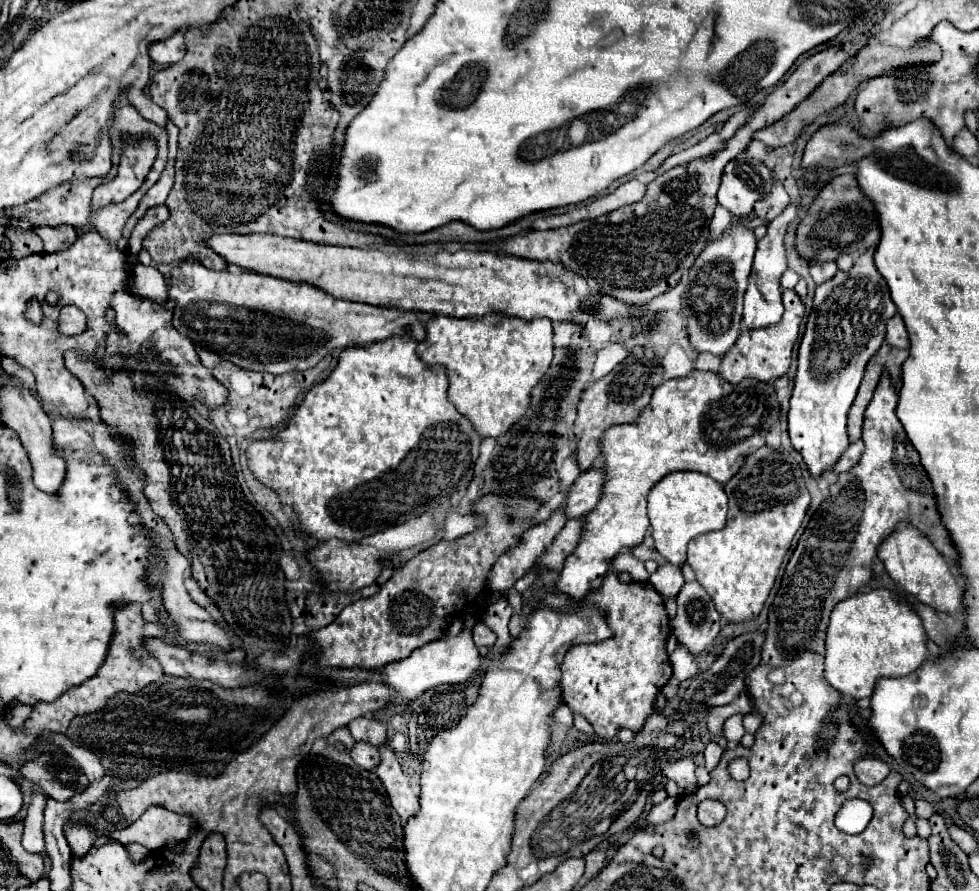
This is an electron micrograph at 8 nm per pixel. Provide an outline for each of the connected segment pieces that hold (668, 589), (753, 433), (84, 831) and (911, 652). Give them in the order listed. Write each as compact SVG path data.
M664 564L660 566L648 580L664 598L676 598L680 588L684 586L684 578L680 572L680 566Z
M694 370L686 378L672 378L662 382L652 394L650 404L634 424L616 424L602 436L602 454L606 456L606 482L604 494L598 506L586 514L586 528L574 554L564 562L564 570L556 588L574 600L582 600L590 590L600 588L604 574L608 572L610 560L636 544L642 542L650 520L648 520L648 492L660 478L676 470L692 470L726 484L742 466L748 452L766 444L766 434L780 420L782 408L774 398L774 386L756 378L744 378L740 384L730 384L718 372Z
M76 824L66 830L66 840L70 844L70 850L72 850L72 856L84 856L96 839L93 831L89 830L87 824Z
M876 588L838 602L826 632L826 680L856 700L870 698L880 678L910 676L928 658L928 636L914 606L892 590Z

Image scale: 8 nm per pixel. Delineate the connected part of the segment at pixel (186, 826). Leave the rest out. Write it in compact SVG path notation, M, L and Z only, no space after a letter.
M154 804L136 822L132 822L122 830L115 830L108 836L124 846L134 842L142 844L152 852L172 840L178 840L178 842L184 840L190 834L190 828L192 828L192 818L174 814L164 806Z

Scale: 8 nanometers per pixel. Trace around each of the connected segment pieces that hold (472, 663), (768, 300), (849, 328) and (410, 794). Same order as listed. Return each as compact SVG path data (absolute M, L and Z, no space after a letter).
M472 614L464 616L464 630L450 638L442 636L432 644L426 644L424 648L418 648L412 652L406 660L398 660L396 664L386 664L382 668L382 682L392 688L400 698L406 702L414 702L420 698L428 688L436 688L440 684L464 684L472 674L480 670L482 656L472 642L472 626L476 624L476 618Z
M790 204L780 216L776 216L768 224L766 236L758 242L758 250L756 250L752 272L750 272L750 282L748 282L746 296L744 296L744 318L742 318L742 322L746 324L746 328L766 328L766 326L772 326L772 324L780 322L780 316L784 314L782 286L780 286L780 278L782 278L782 274L786 270L784 232L786 232L788 224L794 218L796 218L796 206Z
M868 248L864 254L860 254L860 258L854 262L854 268L850 272L838 272L830 282L824 282L816 288L814 308L812 314L808 316L806 332L800 342L798 372L794 378L794 392L788 410L788 432L790 432L792 446L802 454L814 478L822 476L826 470L832 470L840 460L840 454L848 448L850 444L848 430L846 430L848 410L858 394L866 364L880 350L884 342L886 322L896 314L896 306L890 298L888 284L876 270L872 254L874 248Z
M386 744L378 746L378 750L380 750L380 764L376 766L376 774L382 780L394 810L400 814L402 820L408 820L408 818L416 816L416 812L420 810L418 808L420 798L412 790L408 778L404 776L402 766L400 766L394 750L388 748Z

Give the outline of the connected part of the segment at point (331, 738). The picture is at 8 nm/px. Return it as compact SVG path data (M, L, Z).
M341 727L336 729L332 734L327 737L329 744L341 742L348 750L354 745L354 739L352 738L347 727Z

